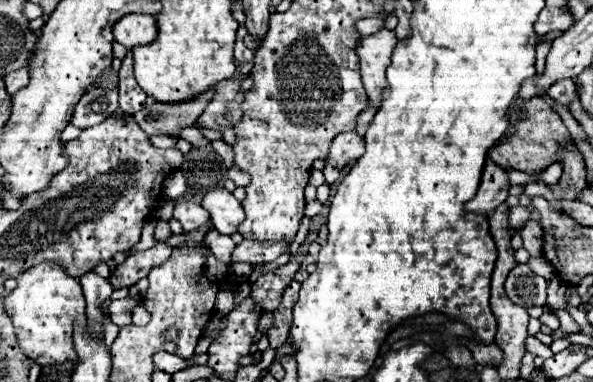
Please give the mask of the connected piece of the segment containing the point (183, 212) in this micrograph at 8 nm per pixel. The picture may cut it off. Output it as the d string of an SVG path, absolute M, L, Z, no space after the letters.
M178 201L174 207L174 217L182 223L184 231L198 229L210 221L208 211L194 201Z

